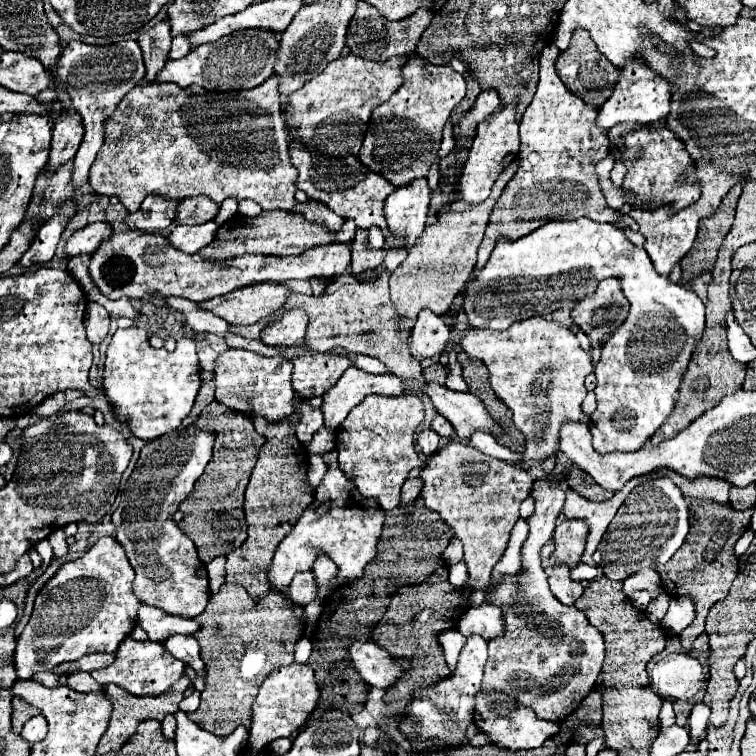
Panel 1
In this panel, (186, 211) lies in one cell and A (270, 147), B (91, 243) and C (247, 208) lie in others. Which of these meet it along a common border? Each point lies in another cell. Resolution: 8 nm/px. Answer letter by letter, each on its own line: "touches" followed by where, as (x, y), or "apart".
A: touches (204, 195)
B: apart
C: apart

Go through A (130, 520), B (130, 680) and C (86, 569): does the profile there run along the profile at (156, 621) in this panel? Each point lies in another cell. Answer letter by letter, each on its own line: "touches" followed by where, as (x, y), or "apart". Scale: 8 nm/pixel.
A: touches (167, 612)
B: touches (155, 641)
C: touches (136, 614)

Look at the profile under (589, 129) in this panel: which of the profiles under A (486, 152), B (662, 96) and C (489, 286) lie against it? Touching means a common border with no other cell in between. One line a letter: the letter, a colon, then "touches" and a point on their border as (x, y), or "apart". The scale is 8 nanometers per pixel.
A: touches (519, 138)
B: touches (596, 122)
C: touches (534, 230)

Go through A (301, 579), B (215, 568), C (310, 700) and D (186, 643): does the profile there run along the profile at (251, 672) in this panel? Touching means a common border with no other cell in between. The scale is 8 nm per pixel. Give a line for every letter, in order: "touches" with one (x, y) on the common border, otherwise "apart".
A: touches (294, 602)
B: touches (219, 588)
C: touches (259, 688)
D: touches (199, 647)

